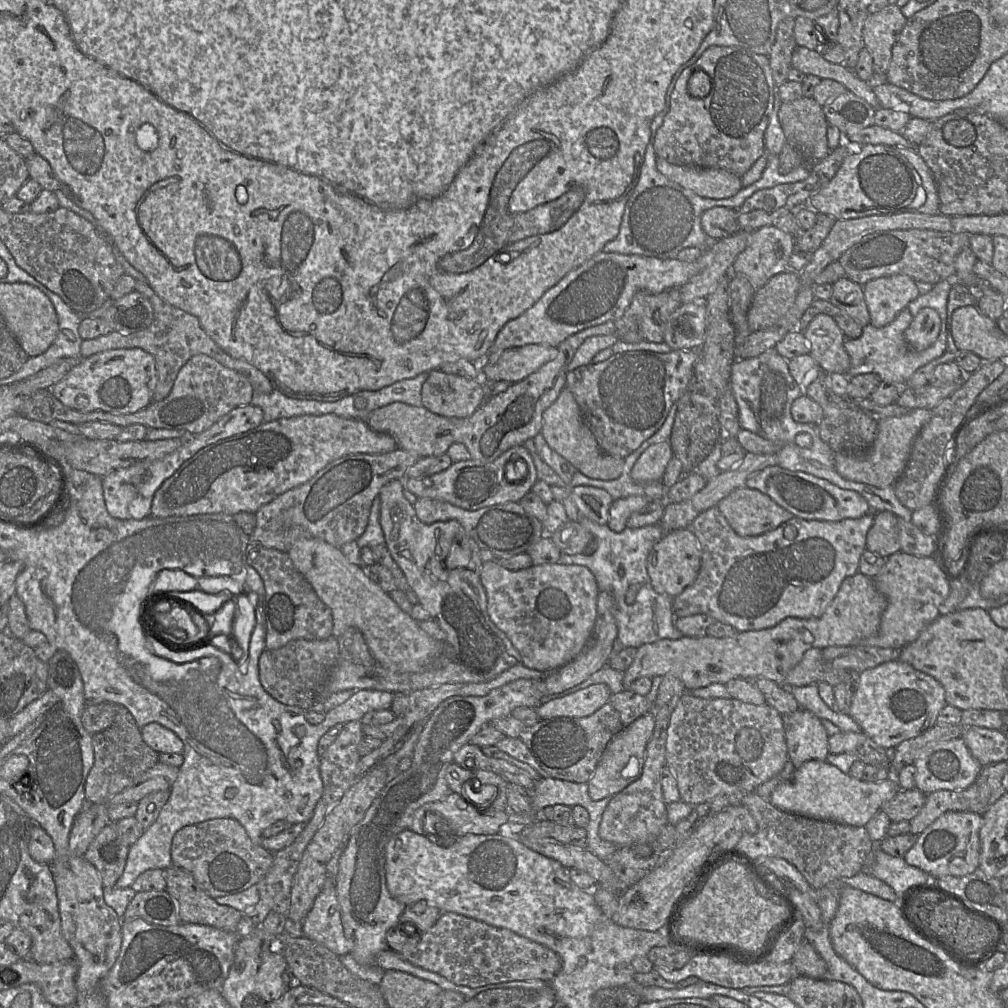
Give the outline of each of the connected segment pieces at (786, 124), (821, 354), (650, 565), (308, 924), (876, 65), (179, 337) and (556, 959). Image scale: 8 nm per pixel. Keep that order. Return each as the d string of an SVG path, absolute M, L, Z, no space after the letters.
M803 96L781 103L778 118L786 142L802 154L806 166L811 167L828 156L829 124L813 98Z
M817 315L803 332L809 344L809 354L824 374L846 374L850 357L844 348L845 335L828 315Z
M689 527L667 532L652 548L647 558L647 572L653 589L662 595L676 597L698 576L701 552L696 536Z
M335 884L325 886L302 921L303 936L316 941L338 957L350 953L341 920Z
M888 4L866 17L862 32L863 45L872 56L874 72L886 74L892 48L906 21L907 18L896 4Z
M136 280L134 290L141 293L151 302L154 311L152 323L147 328L134 333L121 333L113 330L108 334L83 340L80 349L82 359L106 350L121 348L138 347L150 353L155 358L158 372L158 382L154 391L153 402L161 401L169 395L180 369L189 359L199 354L207 355L223 366L245 376L255 392L269 394L274 390L274 385L266 375L248 362L234 358L226 353L205 333L196 316L163 300L154 292L147 281Z
M453 912L442 913L415 947L398 954L414 966L435 972L456 985L471 988L534 979L550 982L562 968L560 956L550 948L509 929Z

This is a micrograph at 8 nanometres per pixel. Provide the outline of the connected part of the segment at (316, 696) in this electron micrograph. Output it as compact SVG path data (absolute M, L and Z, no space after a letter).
M296 639L275 650L264 650L259 657L259 679L263 688L277 701L305 711L321 698L330 673L340 659L338 639Z

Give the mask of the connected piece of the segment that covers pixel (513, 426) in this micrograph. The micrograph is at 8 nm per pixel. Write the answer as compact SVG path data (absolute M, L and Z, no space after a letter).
M608 321L584 329L567 337L557 346L558 351L554 359L544 364L526 378L512 383L505 391L488 396L470 417L445 417L434 414L423 406L415 407L403 402L394 402L372 411L366 422L373 431L391 435L395 439L398 449L414 452L421 458L444 454L452 444L462 443L467 447L472 459L486 463L493 462L508 449L514 446L524 445L526 440L533 439L541 432L543 413L555 402L561 391L566 387L566 377L569 372L568 365L572 361L577 349L589 337L610 334L615 334L614 321Z

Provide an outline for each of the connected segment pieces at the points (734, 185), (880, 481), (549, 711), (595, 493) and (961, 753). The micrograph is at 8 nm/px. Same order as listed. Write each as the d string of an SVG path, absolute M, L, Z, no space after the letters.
M656 158L656 167L669 180L703 198L725 199L743 188L741 177L721 169L677 166L662 158Z
M914 409L906 415L878 422L877 436L869 453L866 456L853 457L835 452L834 466L836 471L844 479L876 488L893 486L906 468L915 437L930 419L931 410Z
M594 684L561 698L556 698L537 706L536 712L540 718L555 717L587 717L599 710L612 692L606 684Z
M577 486L572 495L579 512L592 521L608 525L609 510L614 499L604 489L593 486Z
M962 738L928 744L915 759L915 789L930 794L939 790L964 790L974 783L983 769Z

